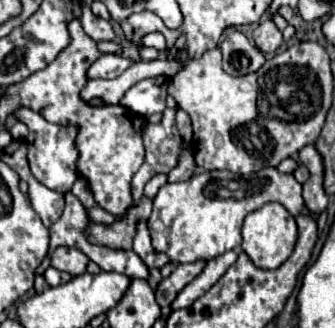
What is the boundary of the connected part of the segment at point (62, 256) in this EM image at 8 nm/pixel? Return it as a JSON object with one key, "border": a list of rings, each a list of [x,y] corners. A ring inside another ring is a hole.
{"border":[[[56,248],[52,254],[52,266],[72,276],[84,274],[86,264],[88,264],[88,256],[84,256],[78,248]]]}

